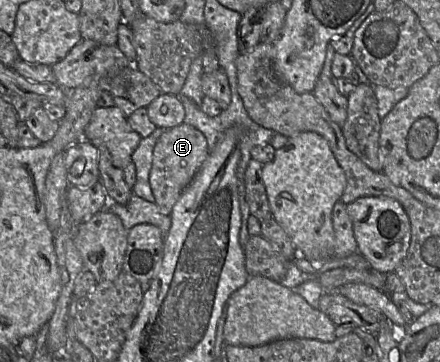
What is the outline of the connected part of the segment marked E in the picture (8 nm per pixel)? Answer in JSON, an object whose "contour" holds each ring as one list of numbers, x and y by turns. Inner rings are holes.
{"contour":[[181,123,165,129,153,149,149,182,159,212,169,215,182,192,190,184,195,174,209,154,205,136,191,125]]}

